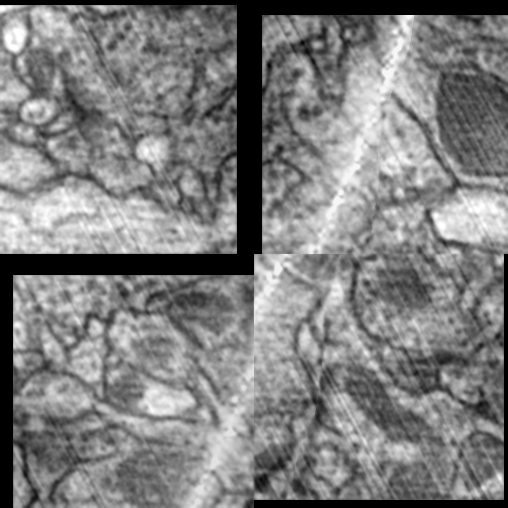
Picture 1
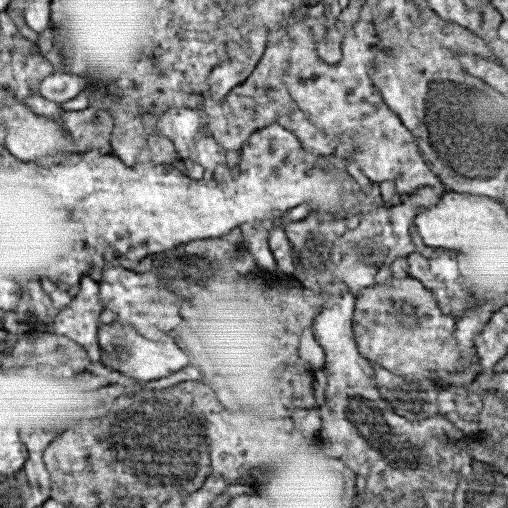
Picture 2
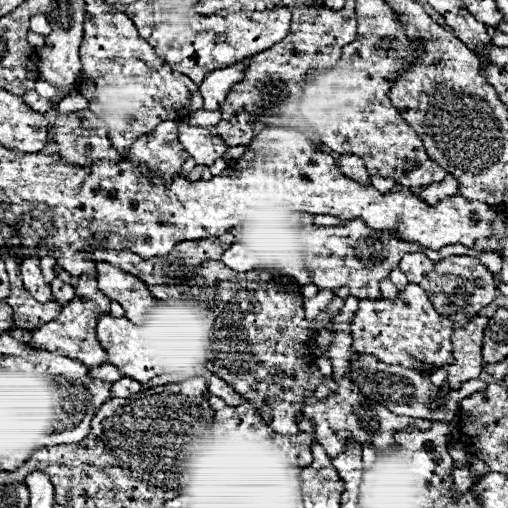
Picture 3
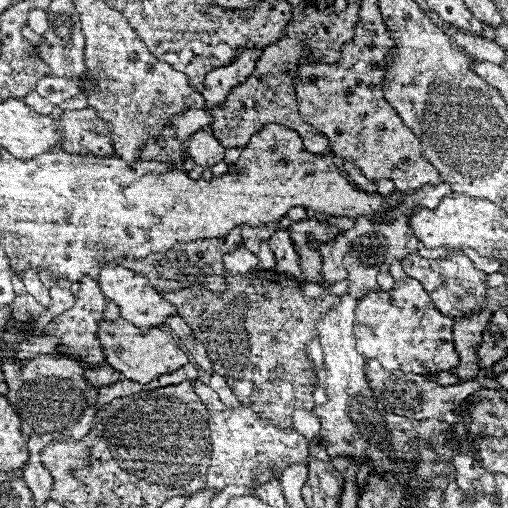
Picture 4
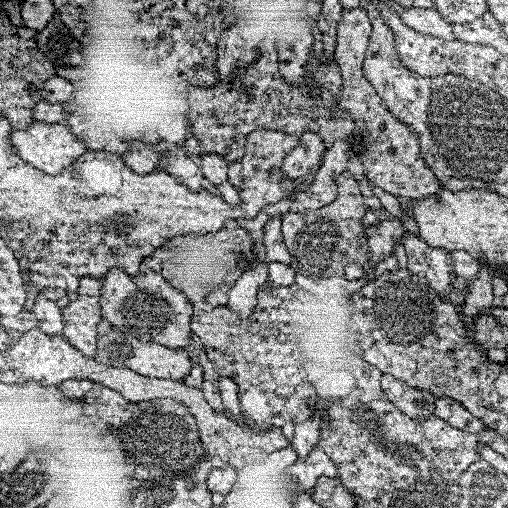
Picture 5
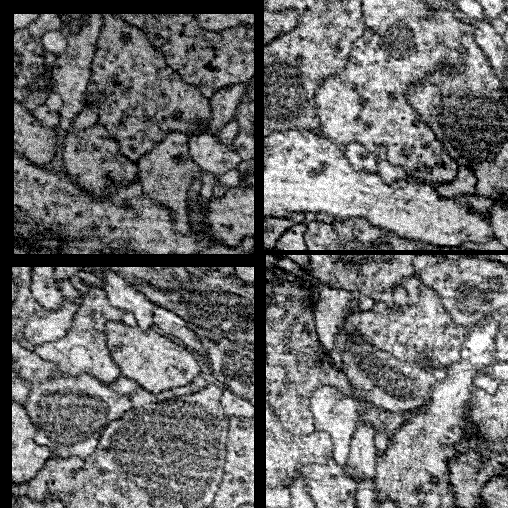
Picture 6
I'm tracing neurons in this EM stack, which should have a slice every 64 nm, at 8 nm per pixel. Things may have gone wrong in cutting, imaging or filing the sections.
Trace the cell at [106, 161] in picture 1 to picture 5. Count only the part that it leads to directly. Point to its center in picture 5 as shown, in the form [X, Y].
[140, 158]

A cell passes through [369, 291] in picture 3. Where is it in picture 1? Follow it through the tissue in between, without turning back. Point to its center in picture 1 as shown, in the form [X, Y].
[397, 230]

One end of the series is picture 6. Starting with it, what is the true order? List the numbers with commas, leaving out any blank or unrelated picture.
6, 3, 4, 2, 1, 5

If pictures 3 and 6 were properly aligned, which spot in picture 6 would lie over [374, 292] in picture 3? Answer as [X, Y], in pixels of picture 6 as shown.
[386, 292]

